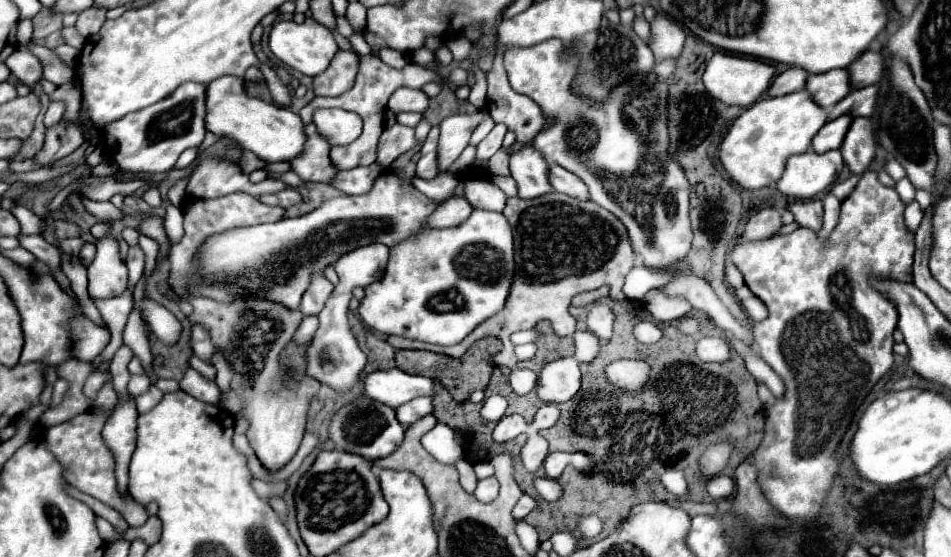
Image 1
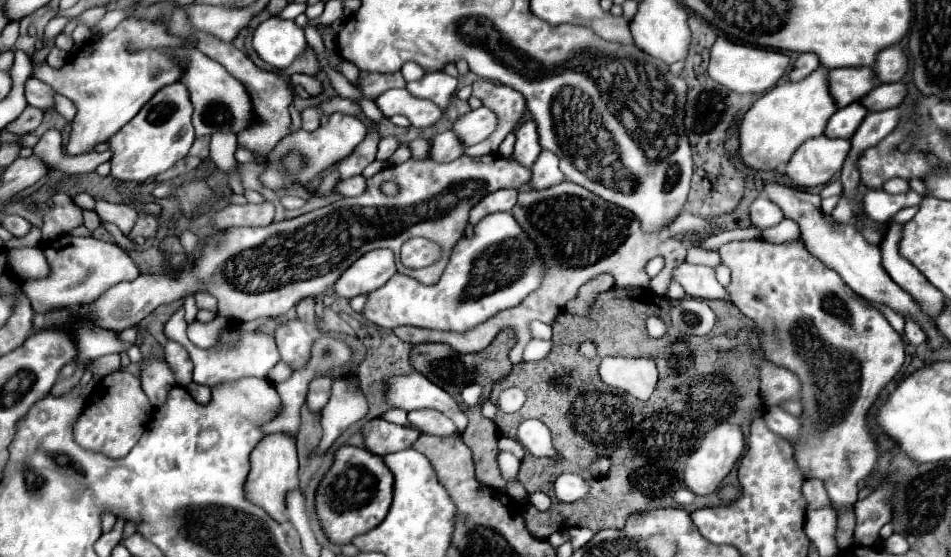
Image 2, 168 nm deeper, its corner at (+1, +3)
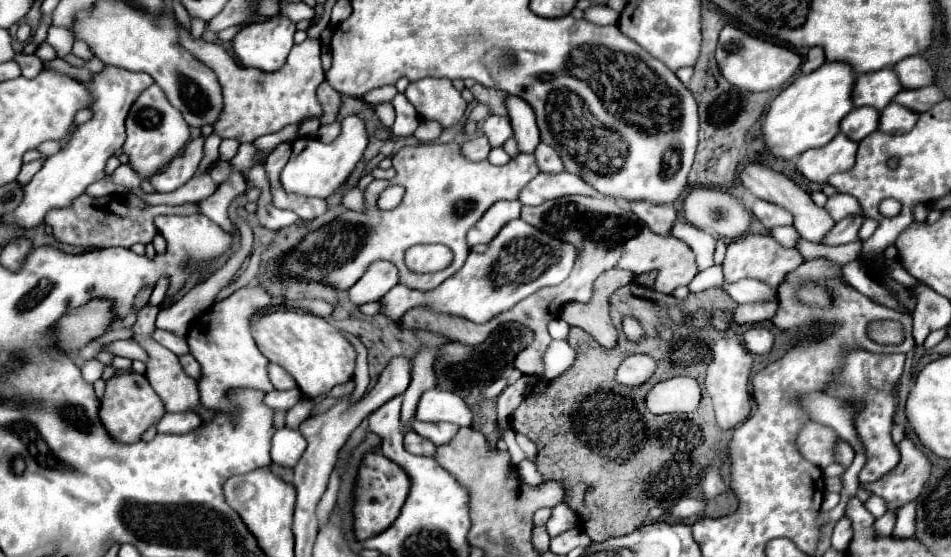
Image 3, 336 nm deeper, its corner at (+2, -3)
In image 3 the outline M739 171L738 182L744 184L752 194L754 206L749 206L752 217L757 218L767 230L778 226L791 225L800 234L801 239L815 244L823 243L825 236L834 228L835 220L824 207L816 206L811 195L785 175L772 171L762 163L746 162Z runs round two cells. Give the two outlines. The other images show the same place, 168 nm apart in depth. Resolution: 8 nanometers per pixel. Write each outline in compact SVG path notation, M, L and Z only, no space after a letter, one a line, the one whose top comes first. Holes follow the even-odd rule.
M746 162L746 168L742 166L739 171L738 182L744 184L752 194L752 198L765 200L778 207L785 208L787 212L791 212L793 216L793 224L791 226L800 234L801 239L815 244L823 243L825 236L834 228L835 220L830 217L824 207L816 206L811 195L801 189L799 185L785 175L772 171L770 167L766 167L762 163Z
M754 199L752 202L754 206L749 206L752 217L757 218L767 230L793 224L793 216L785 208L760 199Z

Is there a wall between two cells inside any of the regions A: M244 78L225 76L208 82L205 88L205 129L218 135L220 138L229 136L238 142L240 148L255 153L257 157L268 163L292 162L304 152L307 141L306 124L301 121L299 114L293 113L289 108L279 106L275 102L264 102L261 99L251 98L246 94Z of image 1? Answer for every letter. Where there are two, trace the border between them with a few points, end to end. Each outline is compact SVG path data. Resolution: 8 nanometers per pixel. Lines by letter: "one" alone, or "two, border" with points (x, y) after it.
A: one

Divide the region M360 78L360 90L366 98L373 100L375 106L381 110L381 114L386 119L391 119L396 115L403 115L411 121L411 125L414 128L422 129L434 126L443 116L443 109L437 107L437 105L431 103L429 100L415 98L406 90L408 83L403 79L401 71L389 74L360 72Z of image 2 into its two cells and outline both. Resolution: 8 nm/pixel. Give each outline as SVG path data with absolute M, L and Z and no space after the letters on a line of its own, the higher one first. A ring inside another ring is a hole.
M360 72L360 90L366 98L374 100L379 94L390 89L406 89L408 84L400 72L389 74Z
M406 89L385 90L373 102L386 119L403 115L418 129L434 126L444 112L429 100L415 98Z

